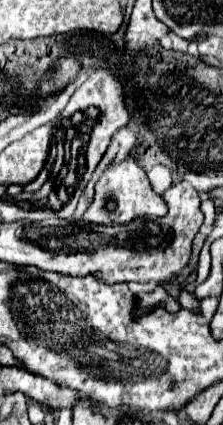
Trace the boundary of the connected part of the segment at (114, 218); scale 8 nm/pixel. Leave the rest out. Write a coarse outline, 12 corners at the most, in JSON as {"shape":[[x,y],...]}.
{"shape":[[132,156],[106,168],[82,220],[116,226],[166,214]]}

